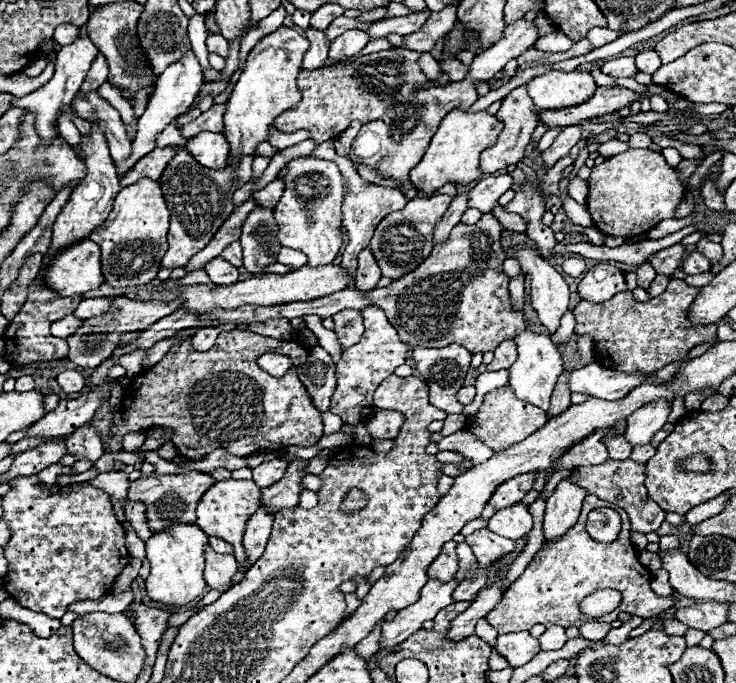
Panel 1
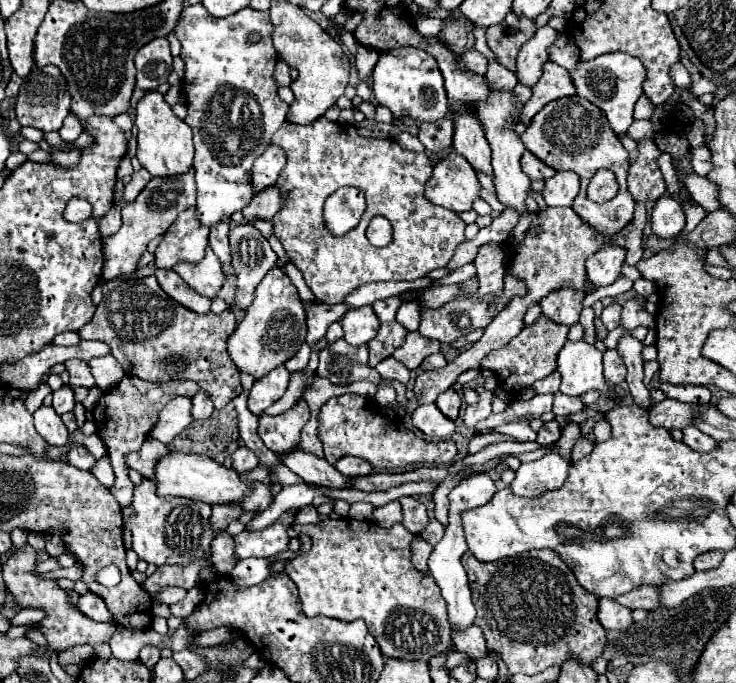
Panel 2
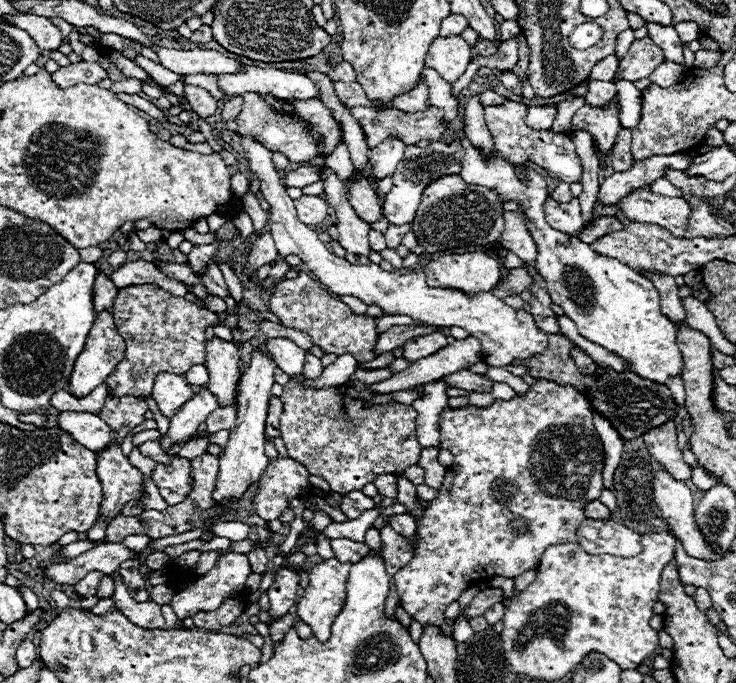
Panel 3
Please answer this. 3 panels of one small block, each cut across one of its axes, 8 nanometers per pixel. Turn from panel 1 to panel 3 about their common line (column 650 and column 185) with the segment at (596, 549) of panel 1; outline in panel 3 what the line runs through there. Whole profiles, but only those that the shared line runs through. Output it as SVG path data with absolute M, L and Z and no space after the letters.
M242 554L242 556L220 556L216 560L216 566L210 572L194 578L188 584L188 588L176 592L170 606L178 618L188 618L188 616L194 616L196 612L216 610L226 598L234 598L244 590L244 582L250 574L252 574L252 568L250 568L246 554Z

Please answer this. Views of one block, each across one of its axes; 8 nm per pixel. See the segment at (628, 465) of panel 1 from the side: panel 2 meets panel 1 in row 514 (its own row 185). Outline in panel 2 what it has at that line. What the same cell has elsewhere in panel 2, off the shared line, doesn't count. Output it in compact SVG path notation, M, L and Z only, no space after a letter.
M654 138L636 140L636 144L638 144L638 156L636 162L632 162L630 166L628 190L636 202L644 202L644 204L656 202L666 192L666 184L658 168L660 150Z

